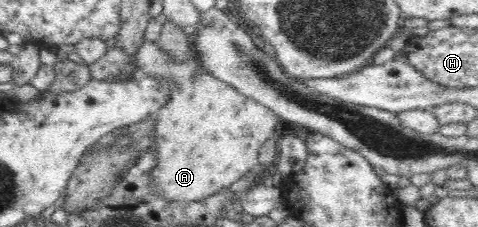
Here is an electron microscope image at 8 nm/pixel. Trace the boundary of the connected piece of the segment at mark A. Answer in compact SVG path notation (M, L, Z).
M145 41L144 45L132 57L138 71L154 79L161 77L175 85L169 93L169 100L155 114L156 146L155 155L158 166L150 171L151 187L161 197L174 201L202 201L214 193L218 194L228 189L259 163L260 149L263 143L282 124L280 118L265 105L255 99L240 93L229 83L214 77L194 56L183 62L168 56L155 42Z

